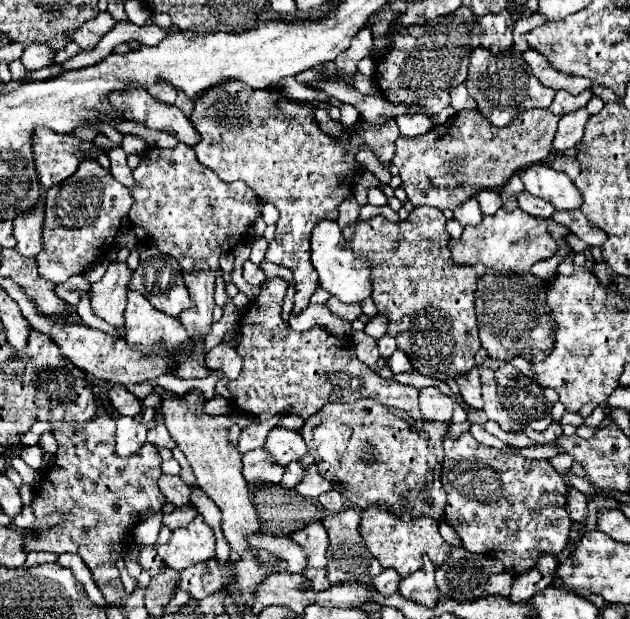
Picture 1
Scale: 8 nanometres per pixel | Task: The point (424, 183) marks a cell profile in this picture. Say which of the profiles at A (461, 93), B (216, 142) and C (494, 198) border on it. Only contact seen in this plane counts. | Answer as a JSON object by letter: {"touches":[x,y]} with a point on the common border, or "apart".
{"A":{"touches":[466,109]},"B":{"touches":[395,149]},"C":{"touches":[486,188]}}

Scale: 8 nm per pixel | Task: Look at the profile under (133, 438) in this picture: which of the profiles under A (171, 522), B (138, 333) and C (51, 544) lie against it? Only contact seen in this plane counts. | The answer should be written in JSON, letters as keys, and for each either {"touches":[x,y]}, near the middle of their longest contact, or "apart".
{"A":"apart","B":"apart","C":{"touches":[115,443]}}

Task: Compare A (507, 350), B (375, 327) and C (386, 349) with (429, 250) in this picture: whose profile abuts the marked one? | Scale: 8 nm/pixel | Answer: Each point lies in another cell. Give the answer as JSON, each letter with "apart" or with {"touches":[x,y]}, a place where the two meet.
{"A":{"touches":[475,315]},"B":{"touches":[387,319]},"C":{"touches":[394,338]}}

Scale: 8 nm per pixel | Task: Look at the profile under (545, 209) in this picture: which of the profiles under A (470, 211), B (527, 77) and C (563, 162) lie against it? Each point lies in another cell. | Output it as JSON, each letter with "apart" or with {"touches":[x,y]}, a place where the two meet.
{"A":"apart","B":"apart","C":"apart"}

